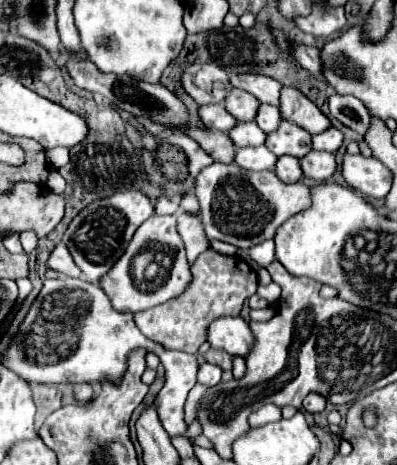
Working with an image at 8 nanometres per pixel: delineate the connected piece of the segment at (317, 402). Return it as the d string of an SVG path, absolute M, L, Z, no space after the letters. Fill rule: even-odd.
M308 395L306 399L304 399L304 409L308 411L308 413L322 413L324 411L324 407L326 407L326 399L322 397L322 395Z

